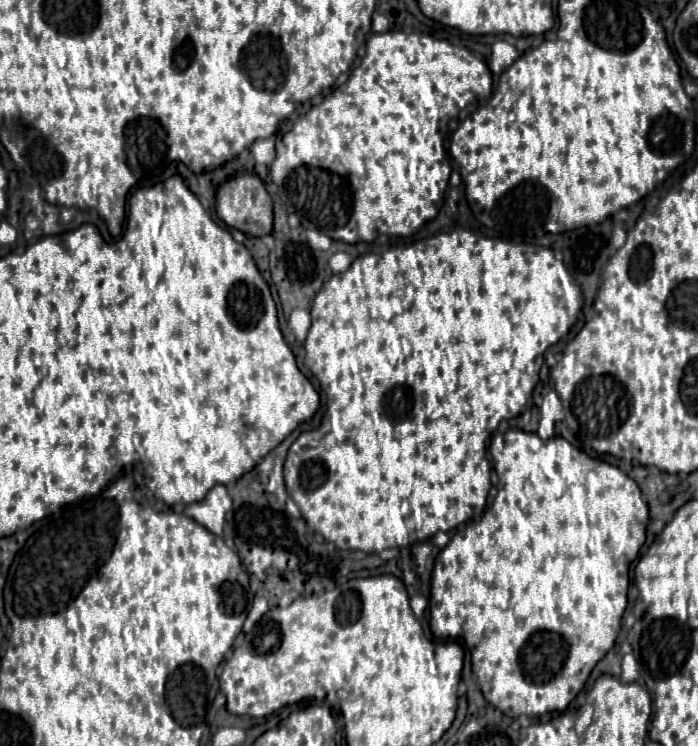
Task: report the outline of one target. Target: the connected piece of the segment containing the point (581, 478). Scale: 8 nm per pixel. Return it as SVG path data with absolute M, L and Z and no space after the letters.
M511 428L506 434L494 434L489 448L492 460L494 460L494 470L498 474L498 486L496 486L498 492L496 492L494 504L484 512L480 522L460 528L452 536L446 550L442 550L438 554L434 572L432 572L429 596L430 628L436 638L460 640L460 642L468 644L468 648L472 652L472 672L478 678L484 698L492 706L496 706L502 714L506 714L510 718L518 718L518 716L538 718L538 716L544 716L546 712L566 710L566 706L570 704L570 698L576 696L584 688L584 682L590 676L592 668L614 646L618 632L620 632L620 620L622 620L622 614L628 604L630 564L638 558L640 548L646 542L646 524L648 524L650 516L648 516L648 506L642 500L640 488L636 486L634 480L630 480L616 466L580 452L564 438L550 438L544 442L536 434L526 434L522 430Z

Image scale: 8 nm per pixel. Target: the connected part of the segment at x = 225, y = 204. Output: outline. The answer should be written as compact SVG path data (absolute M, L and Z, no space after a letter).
M238 174L230 182L218 188L216 194L216 214L220 220L224 220L230 228L236 228L240 232L246 232L248 236L266 236L272 232L272 198L264 186L264 182L256 174Z

